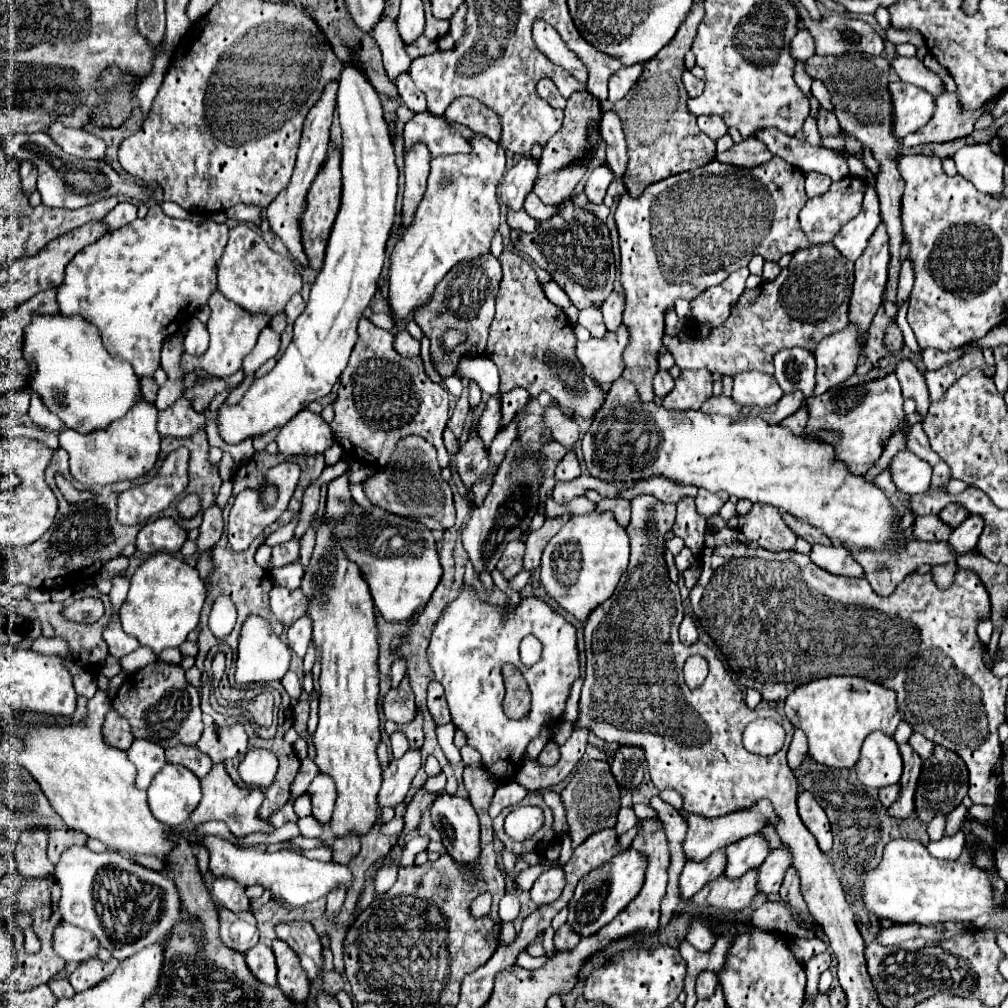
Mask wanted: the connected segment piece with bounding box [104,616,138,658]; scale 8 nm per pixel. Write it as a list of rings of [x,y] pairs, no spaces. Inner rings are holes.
[[[114,616],[112,624],[108,626],[108,632],[104,632],[104,640],[108,642],[108,648],[110,648],[110,654],[116,656],[116,658],[122,658],[130,652],[134,652],[138,648],[138,640],[130,634],[126,634],[122,628],[120,628],[120,622],[118,622],[118,616]]]

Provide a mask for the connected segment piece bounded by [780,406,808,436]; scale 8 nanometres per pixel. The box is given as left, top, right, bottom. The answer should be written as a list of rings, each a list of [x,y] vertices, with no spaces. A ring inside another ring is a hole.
[[[800,406],[792,416],[788,416],[786,420],[782,420],[780,426],[786,426],[786,428],[792,430],[796,436],[800,436],[800,434],[804,434],[806,422],[808,422],[808,408],[806,408],[806,406]]]

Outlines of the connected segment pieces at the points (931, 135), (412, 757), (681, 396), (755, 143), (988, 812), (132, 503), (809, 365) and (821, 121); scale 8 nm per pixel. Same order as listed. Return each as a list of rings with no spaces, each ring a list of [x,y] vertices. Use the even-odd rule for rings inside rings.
[[[946,92],[944,96],[936,98],[936,112],[932,120],[924,128],[918,128],[916,132],[904,136],[902,144],[920,146],[928,142],[948,142],[960,136],[968,136],[974,130],[976,118],[990,114],[996,102],[998,98],[986,102],[982,108],[970,110],[970,108],[964,108],[956,92]]]
[[[408,750],[400,760],[390,762],[382,774],[382,788],[378,794],[380,808],[398,808],[398,804],[406,798],[410,782],[420,764],[420,750]]]
[[[682,370],[662,404],[666,410],[700,410],[710,396],[713,396],[713,378],[708,370]]]
[[[746,138],[740,144],[734,144],[730,150],[716,156],[716,160],[720,160],[722,164],[732,164],[738,168],[756,168],[768,162],[770,158],[772,154],[768,152],[768,148],[756,138]]]
[[[974,804],[970,808],[970,816],[976,818],[978,822],[986,822],[994,816],[994,808],[992,806],[984,806],[984,804]]]
[[[180,446],[180,448],[176,448],[174,452],[168,454],[168,458],[164,460],[164,464],[158,470],[158,474],[156,474],[154,480],[122,492],[118,496],[118,522],[124,524],[124,526],[144,524],[150,516],[154,516],[154,514],[162,512],[164,508],[168,508],[170,502],[174,498],[178,498],[186,490],[186,486],[188,486],[188,460],[190,460],[188,448]],[[136,506],[138,506],[138,510],[136,510]]]
[[[784,348],[774,356],[774,376],[784,392],[802,390],[804,396],[812,396],[816,360],[806,348]]]
[[[820,108],[820,114],[818,114],[818,130],[822,136],[836,136],[840,134],[840,126],[838,126],[838,120],[832,112]]]

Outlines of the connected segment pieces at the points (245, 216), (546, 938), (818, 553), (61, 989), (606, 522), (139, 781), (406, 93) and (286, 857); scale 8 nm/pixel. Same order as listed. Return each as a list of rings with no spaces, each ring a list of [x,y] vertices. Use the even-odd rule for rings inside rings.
[[[232,206],[232,208],[228,208],[226,210],[226,216],[230,218],[230,220],[238,220],[238,222],[258,222],[258,218],[260,218],[260,208],[256,208],[256,206]]]
[[[549,927],[544,930],[542,934],[542,945],[546,951],[546,955],[550,958],[556,954],[554,950],[554,934],[555,931],[552,927]]]
[[[814,544],[810,558],[816,560],[816,564],[832,574],[838,576],[850,576],[850,566],[860,566],[850,552],[846,552],[844,546],[822,546]]]
[[[54,978],[48,984],[50,984],[50,988],[52,988],[52,992],[54,992],[56,998],[70,998],[70,996],[76,994],[74,988],[72,988],[72,984],[68,982],[68,978]]]
[[[590,512],[572,516],[566,526],[548,542],[542,554],[540,582],[558,604],[574,614],[578,620],[586,620],[588,614],[612,596],[620,576],[628,568],[630,538],[626,528],[616,522],[612,512]]]
[[[134,740],[132,746],[126,750],[126,756],[136,766],[136,786],[144,790],[152,782],[152,776],[166,764],[164,750],[150,740]]]
[[[402,72],[396,80],[396,86],[398,86],[398,94],[400,94],[400,100],[414,112],[424,112],[426,110],[426,96],[414,86],[412,78],[408,72]]]
[[[206,836],[202,838],[202,844],[210,848],[210,870],[214,876],[228,874],[242,886],[252,886],[252,884],[262,884],[264,888],[272,890],[274,898],[284,898],[290,906],[304,906],[310,902],[316,902],[320,898],[326,898],[332,890],[338,890],[338,886],[346,886],[346,890],[352,884],[352,870],[344,864],[336,862],[320,862],[320,860],[310,860],[306,856],[298,856],[292,852],[262,852],[244,846],[234,846],[228,840],[216,838],[216,836]]]

